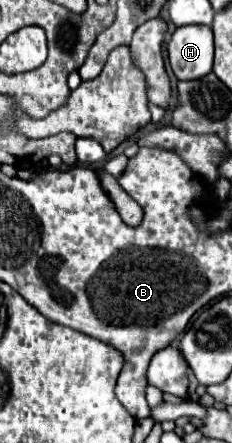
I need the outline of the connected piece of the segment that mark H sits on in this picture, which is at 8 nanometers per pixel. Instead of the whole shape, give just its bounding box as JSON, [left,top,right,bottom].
[168,26,214,80]

